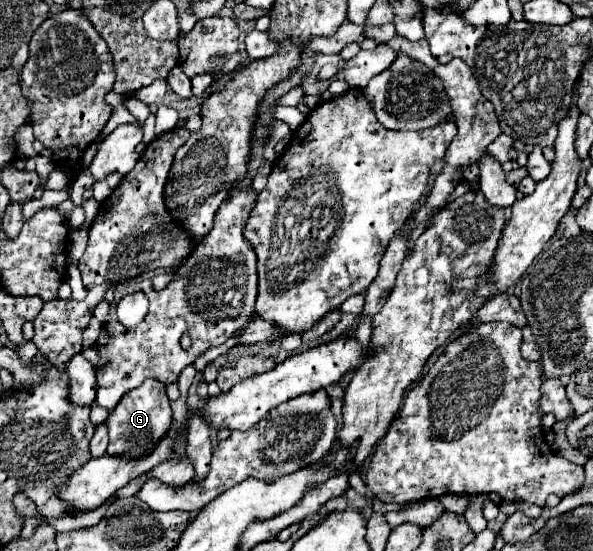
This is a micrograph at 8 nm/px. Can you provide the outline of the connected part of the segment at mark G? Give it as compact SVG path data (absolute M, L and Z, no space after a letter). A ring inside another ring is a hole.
M146 380L142 386L122 396L120 404L116 404L116 408L110 410L106 422L110 430L110 444L106 450L108 454L122 454L128 458L148 454L172 426L172 408L164 384L160 384L158 380Z

